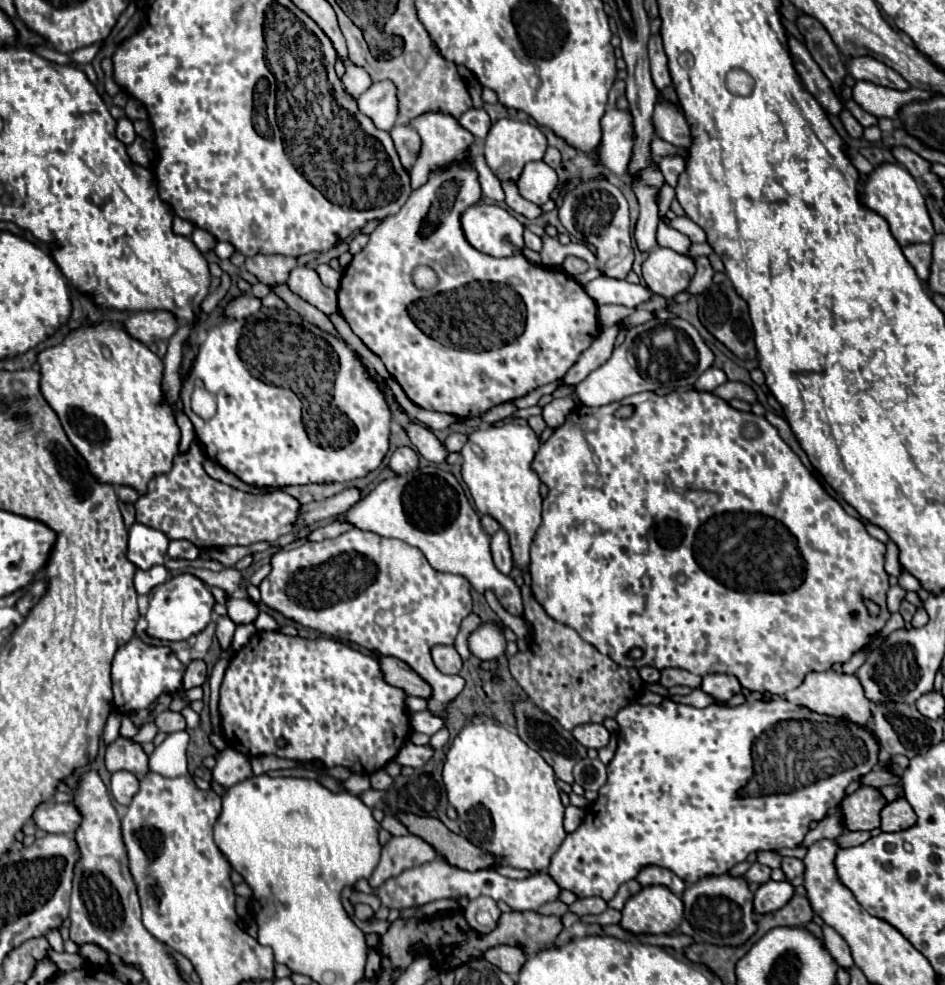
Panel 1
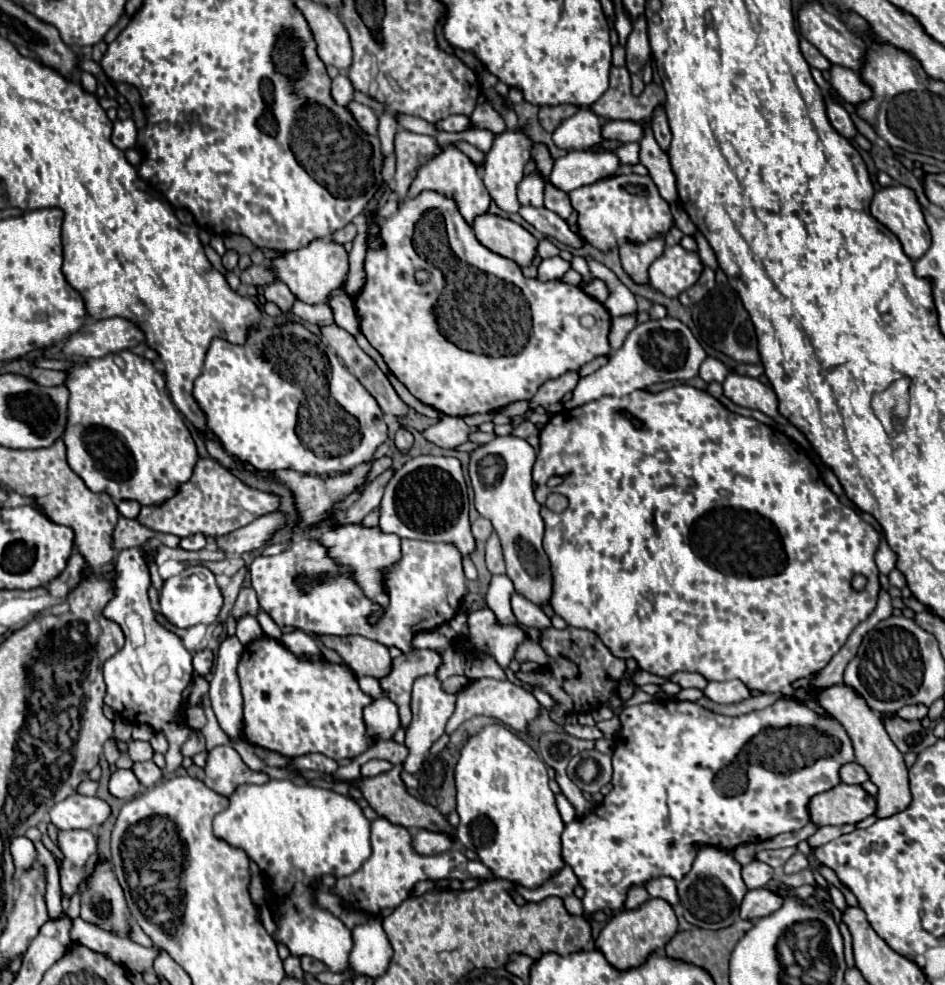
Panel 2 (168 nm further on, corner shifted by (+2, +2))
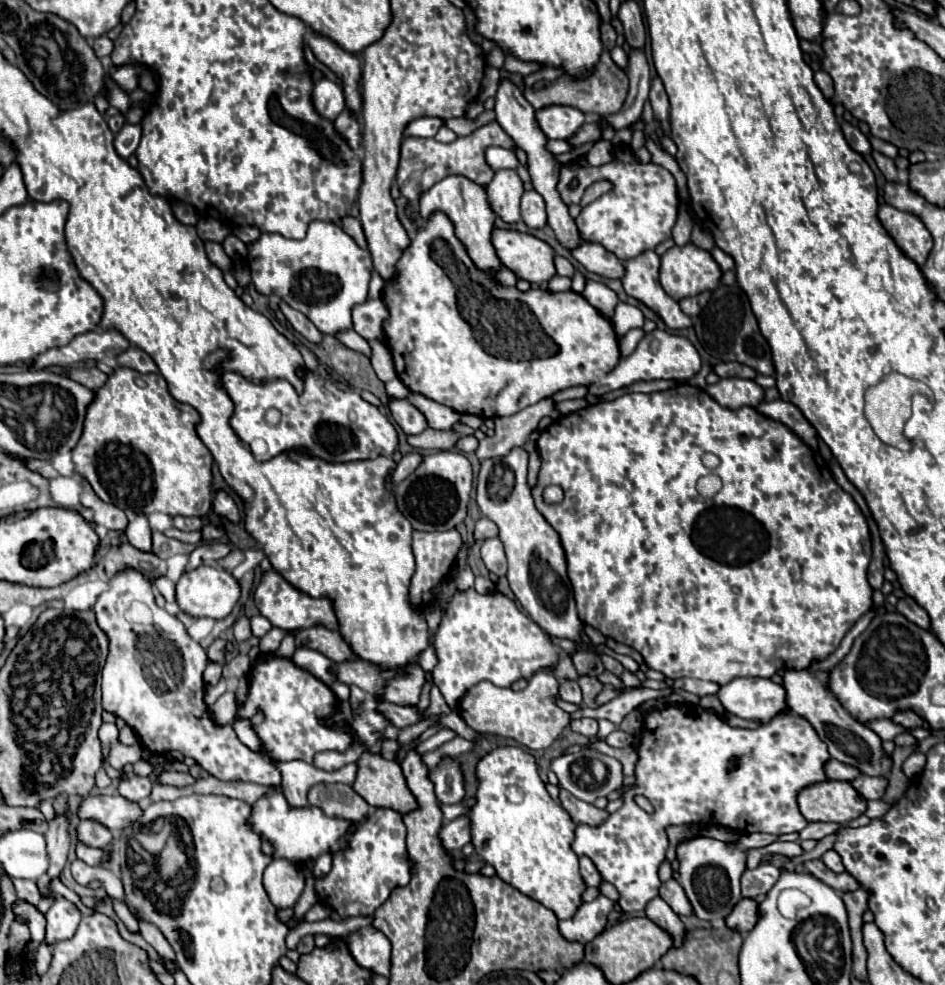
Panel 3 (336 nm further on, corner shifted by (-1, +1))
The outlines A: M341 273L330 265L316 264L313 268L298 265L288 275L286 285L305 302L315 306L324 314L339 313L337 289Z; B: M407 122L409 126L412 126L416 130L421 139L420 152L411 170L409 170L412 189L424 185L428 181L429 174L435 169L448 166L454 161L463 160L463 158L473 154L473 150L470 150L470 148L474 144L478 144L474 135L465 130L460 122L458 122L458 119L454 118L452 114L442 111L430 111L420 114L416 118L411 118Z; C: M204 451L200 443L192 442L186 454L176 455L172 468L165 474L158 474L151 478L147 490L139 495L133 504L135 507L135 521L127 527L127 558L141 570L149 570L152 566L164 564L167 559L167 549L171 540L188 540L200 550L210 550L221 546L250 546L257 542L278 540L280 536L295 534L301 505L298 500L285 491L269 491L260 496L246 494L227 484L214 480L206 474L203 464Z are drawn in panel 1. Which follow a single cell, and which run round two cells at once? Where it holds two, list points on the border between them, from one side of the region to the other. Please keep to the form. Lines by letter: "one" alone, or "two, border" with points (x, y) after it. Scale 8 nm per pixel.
A: two, border (315, 267), (315, 272), (320, 280), (325, 285), (336, 290)
B: one
C: two, border (135, 521), (158, 529), (169, 540)

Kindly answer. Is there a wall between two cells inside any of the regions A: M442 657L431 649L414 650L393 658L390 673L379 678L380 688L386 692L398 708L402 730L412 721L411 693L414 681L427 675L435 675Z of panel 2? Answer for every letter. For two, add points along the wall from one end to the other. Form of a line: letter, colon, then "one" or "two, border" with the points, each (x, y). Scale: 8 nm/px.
A: one

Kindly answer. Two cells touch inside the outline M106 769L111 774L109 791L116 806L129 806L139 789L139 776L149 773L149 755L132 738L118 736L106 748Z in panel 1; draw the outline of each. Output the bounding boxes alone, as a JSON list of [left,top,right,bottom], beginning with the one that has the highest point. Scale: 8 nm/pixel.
[[105,736,149,776],[109,771,139,808]]

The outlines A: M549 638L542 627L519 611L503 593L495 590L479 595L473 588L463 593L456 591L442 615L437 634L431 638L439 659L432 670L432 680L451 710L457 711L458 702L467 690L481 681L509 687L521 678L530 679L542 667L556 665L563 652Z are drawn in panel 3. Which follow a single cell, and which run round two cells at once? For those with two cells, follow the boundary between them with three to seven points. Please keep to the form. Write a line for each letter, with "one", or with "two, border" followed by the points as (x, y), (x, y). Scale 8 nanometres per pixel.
A: one

